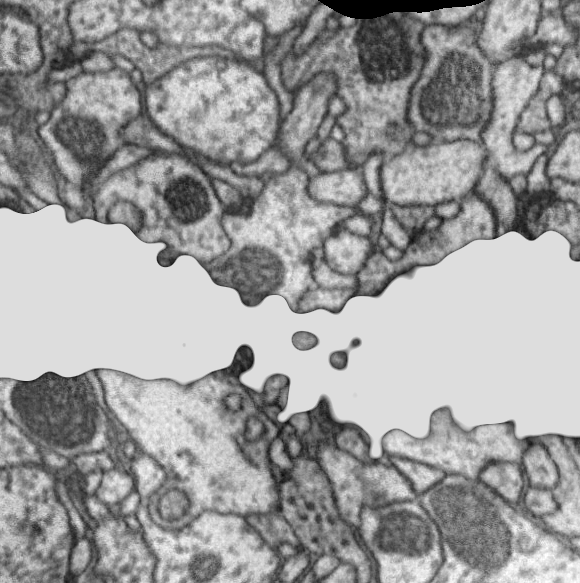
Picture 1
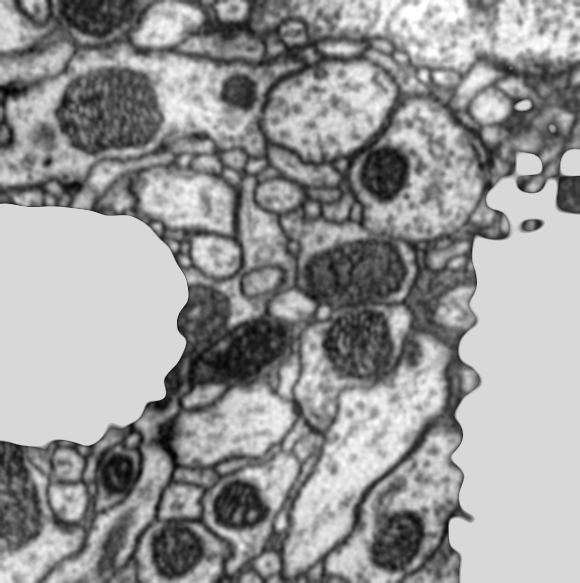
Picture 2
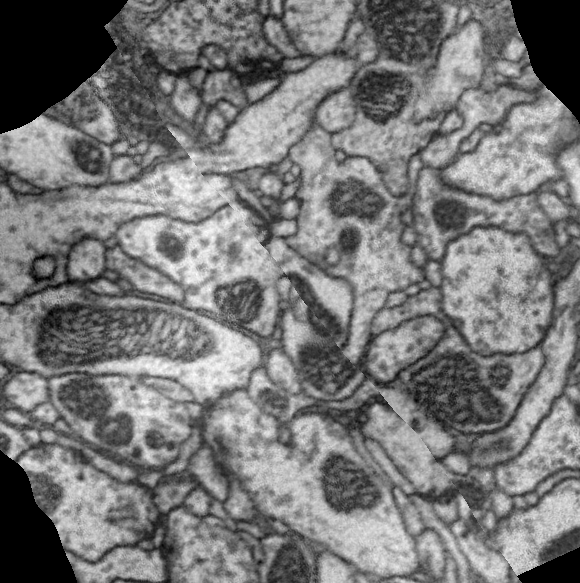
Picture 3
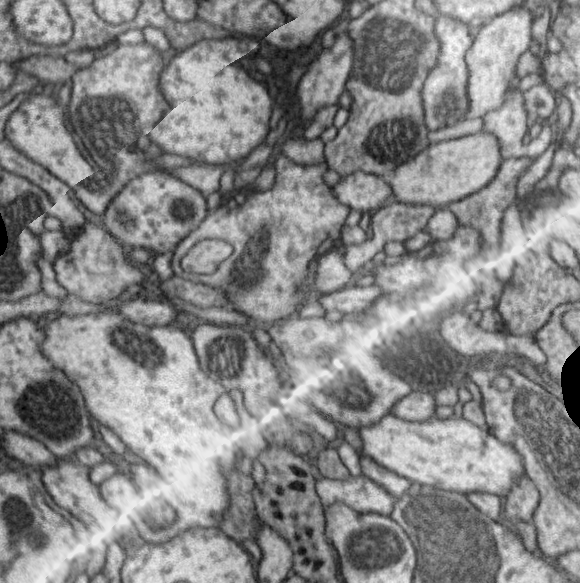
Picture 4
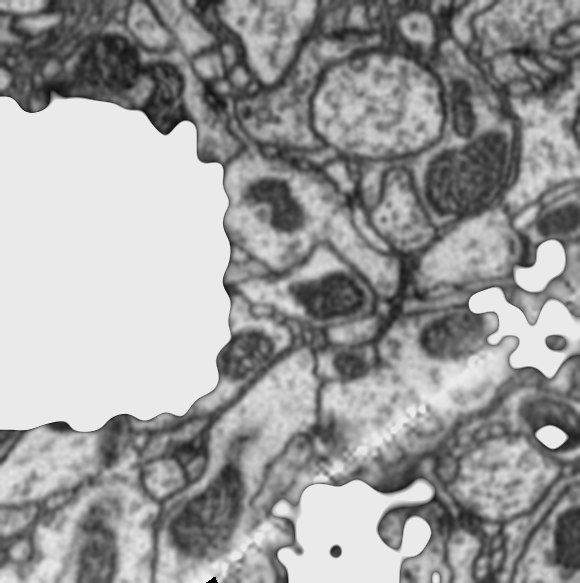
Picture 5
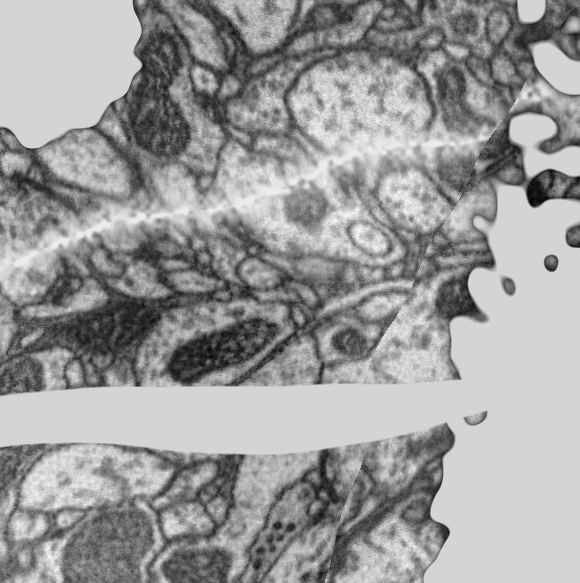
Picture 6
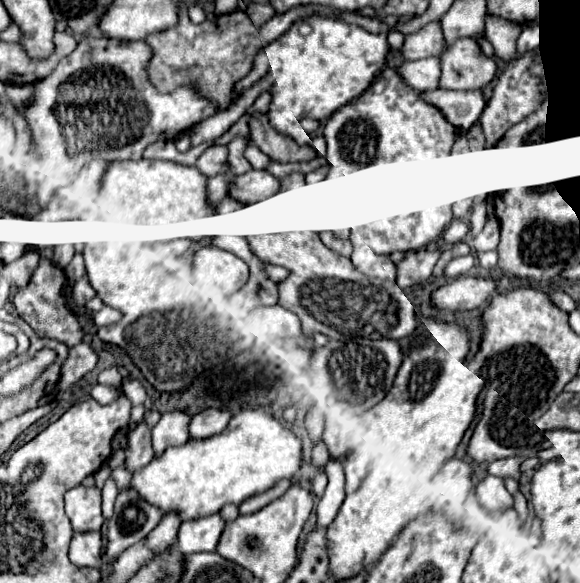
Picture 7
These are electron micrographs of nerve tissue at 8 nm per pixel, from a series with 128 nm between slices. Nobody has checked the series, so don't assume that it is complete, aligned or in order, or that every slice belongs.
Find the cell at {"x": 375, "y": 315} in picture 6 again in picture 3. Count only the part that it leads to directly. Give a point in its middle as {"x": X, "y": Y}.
{"x": 279, "y": 368}

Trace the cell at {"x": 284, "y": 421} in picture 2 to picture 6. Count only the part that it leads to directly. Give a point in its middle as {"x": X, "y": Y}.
{"x": 93, "y": 472}

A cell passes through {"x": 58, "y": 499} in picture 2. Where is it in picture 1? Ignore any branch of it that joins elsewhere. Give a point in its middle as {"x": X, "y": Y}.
{"x": 539, "y": 502}

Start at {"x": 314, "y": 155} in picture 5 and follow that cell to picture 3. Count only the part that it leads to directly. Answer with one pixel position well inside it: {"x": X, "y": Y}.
{"x": 432, "y": 272}

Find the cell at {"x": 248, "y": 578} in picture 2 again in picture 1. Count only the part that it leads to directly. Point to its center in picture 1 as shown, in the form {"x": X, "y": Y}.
{"x": 341, "y": 580}

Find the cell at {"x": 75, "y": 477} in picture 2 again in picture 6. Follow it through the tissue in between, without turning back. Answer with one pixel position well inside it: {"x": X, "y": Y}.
{"x": 27, "y": 528}

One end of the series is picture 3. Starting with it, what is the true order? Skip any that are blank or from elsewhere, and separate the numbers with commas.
3, 5, 6, 4, 1, 7, 2

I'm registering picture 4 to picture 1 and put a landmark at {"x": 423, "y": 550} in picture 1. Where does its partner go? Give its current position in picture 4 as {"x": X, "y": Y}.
{"x": 401, "y": 568}

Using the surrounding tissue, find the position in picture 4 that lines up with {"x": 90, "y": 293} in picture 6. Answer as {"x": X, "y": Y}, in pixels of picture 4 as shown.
{"x": 463, "y": 322}

